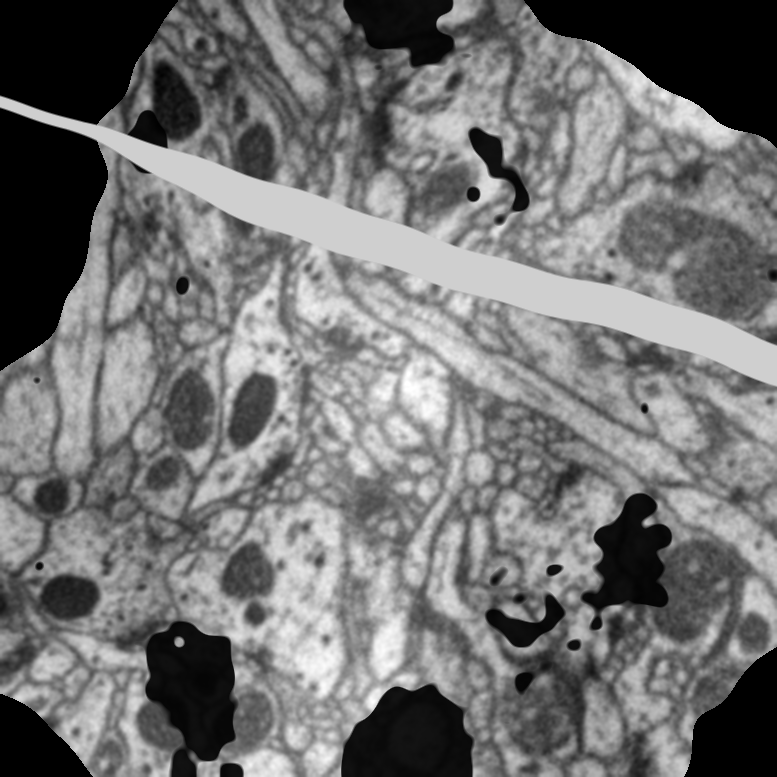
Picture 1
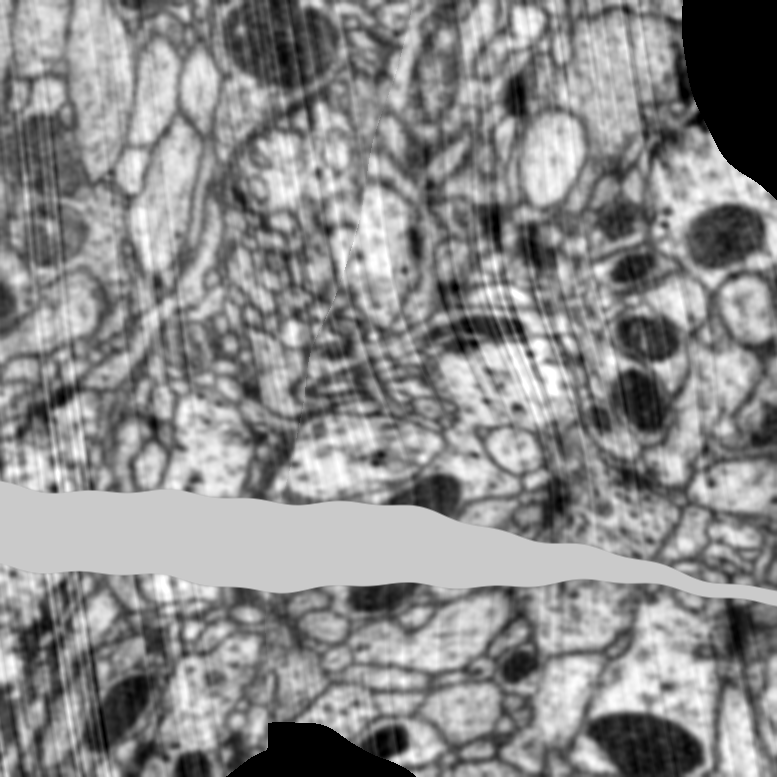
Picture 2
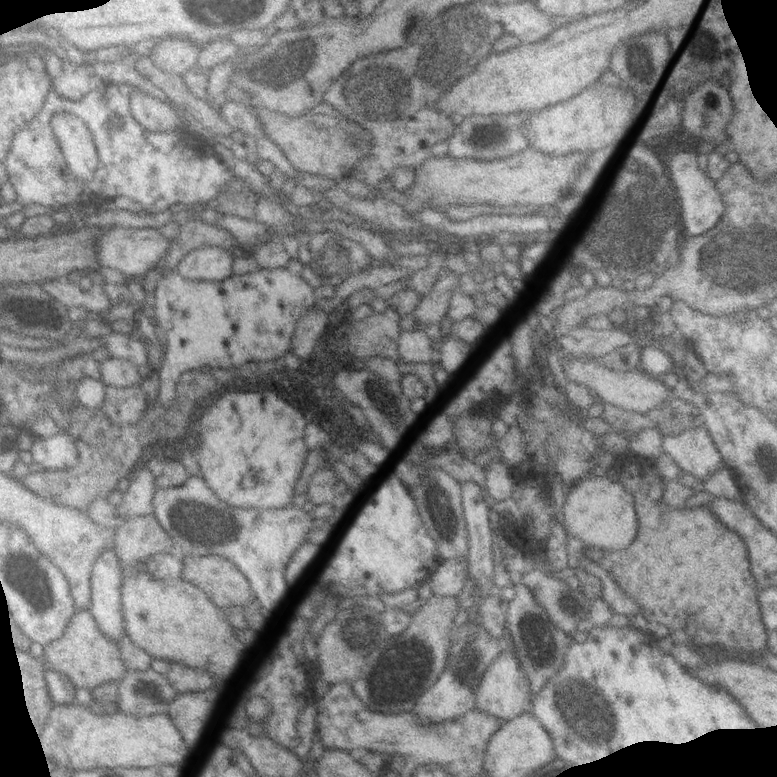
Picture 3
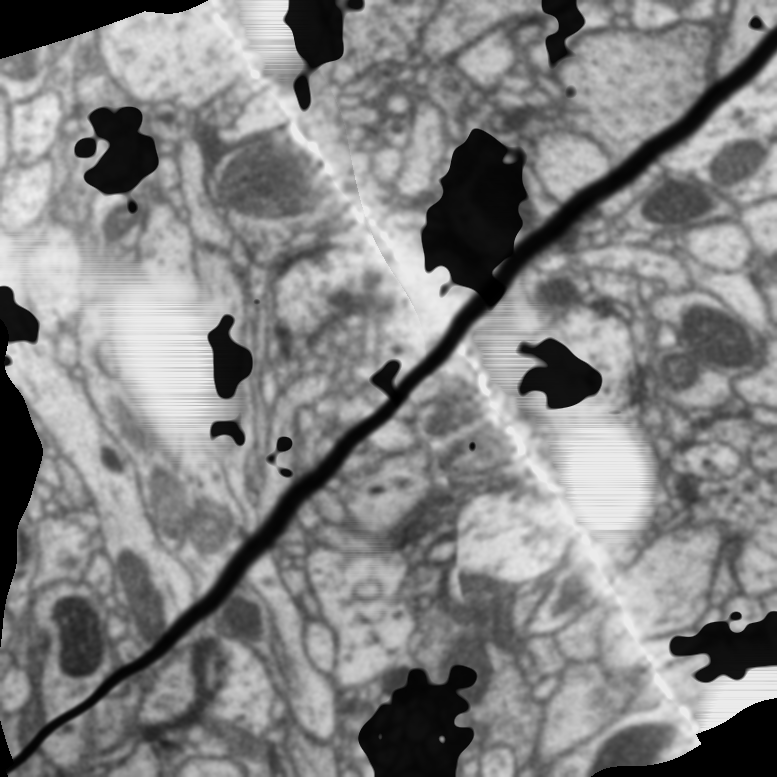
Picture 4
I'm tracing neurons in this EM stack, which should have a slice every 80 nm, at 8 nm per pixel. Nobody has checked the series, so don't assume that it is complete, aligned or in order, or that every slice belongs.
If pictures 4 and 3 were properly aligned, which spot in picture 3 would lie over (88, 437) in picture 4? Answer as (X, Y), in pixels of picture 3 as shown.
(430, 1)

